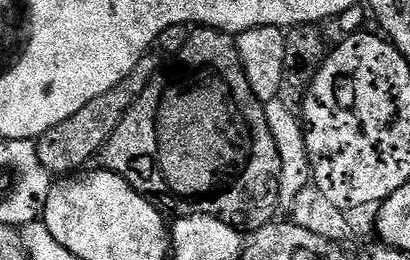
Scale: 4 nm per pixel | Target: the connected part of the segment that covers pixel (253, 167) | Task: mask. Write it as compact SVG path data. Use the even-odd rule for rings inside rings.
M196 27L191 33L191 37L185 48L174 57L175 65L171 69L164 71L149 82L145 94L133 102L129 114L117 126L117 130L109 138L109 142L102 150L102 167L109 172L118 173L119 176L128 181L140 193L152 201L156 208L164 213L175 212L185 214L194 213L197 216L212 216L229 226L246 230L248 233L255 232L261 226L272 223L276 219L275 211L281 204L279 176L281 175L281 154L277 154L277 142L273 142L273 130L269 130L267 121L267 110L257 94L249 86L249 78L245 78L245 70L241 66L241 54L235 45L236 37L229 32L218 32L215 28Z

